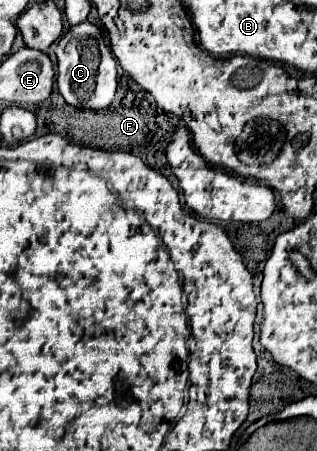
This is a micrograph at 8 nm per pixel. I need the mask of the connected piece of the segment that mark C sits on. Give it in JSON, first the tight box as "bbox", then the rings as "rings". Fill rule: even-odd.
{"bbox":[57,21,117,109],"rings":[[[85,21],[71,27],[57,43],[57,85],[63,99],[77,109],[105,109],[117,93],[117,61],[97,25]]]}

